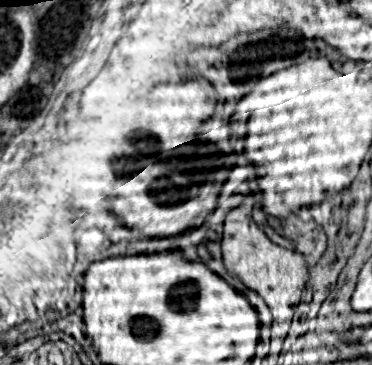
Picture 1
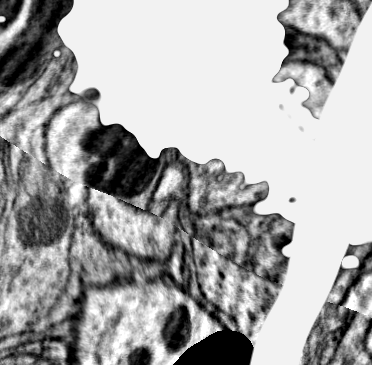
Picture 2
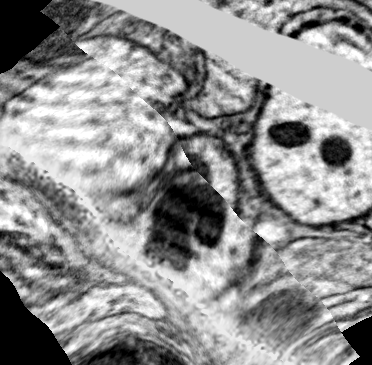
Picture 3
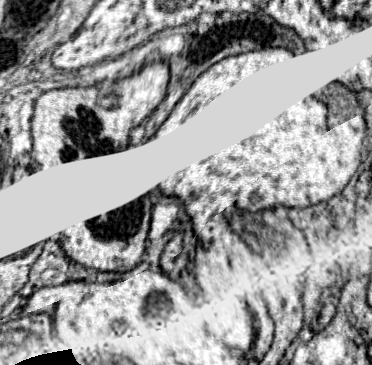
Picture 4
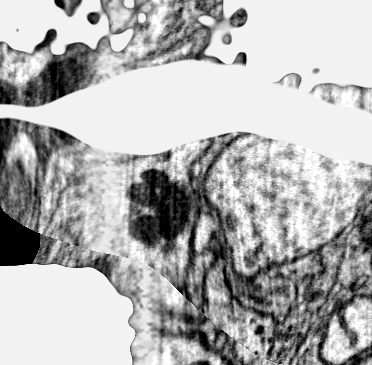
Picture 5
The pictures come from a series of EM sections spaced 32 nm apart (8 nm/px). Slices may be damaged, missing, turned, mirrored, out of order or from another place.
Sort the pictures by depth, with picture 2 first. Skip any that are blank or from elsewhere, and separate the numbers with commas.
2, 4, 5, 3, 1

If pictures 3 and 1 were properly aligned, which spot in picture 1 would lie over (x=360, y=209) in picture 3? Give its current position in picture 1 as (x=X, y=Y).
(x=88, y=317)

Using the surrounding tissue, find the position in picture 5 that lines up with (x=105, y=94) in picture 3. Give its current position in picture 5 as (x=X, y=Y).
(x=307, y=202)

